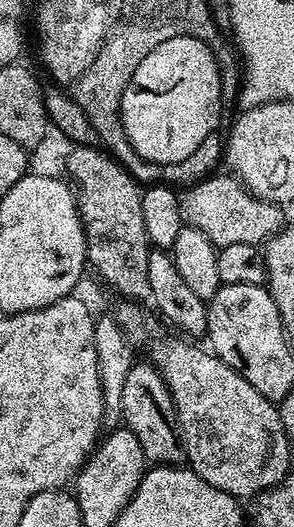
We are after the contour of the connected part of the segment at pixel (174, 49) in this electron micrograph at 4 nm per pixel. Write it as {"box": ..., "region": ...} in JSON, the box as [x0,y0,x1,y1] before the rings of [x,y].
{"box":[119,37,224,164],"region":[[[175,37],[158,43],[134,67],[130,83],[123,86],[119,94],[120,125],[125,131],[125,139],[130,147],[144,160],[154,164],[179,163],[193,155],[202,141],[211,133],[217,132],[220,125],[220,112],[224,109],[224,85],[220,82],[220,65],[212,46],[202,39]]]}

